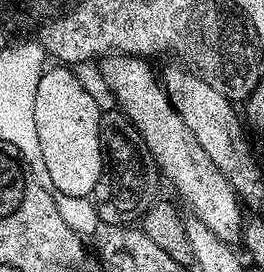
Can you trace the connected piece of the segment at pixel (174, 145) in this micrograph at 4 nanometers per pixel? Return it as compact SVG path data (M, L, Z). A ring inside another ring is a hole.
M112 53L99 66L101 65L100 71L104 74L105 81L112 86L112 91L120 102L119 110L139 131L144 148L151 153L157 166L162 168L163 174L165 171L176 185L177 193L192 209L191 214L200 219L202 225L210 228L217 237L222 237L222 241L233 245L239 244L246 215L234 185L230 179L222 175L218 166L211 163L205 150L195 140L194 133L186 127L186 123L171 103L161 86L157 72L152 72L152 67L148 63L151 62L147 58L137 54Z

